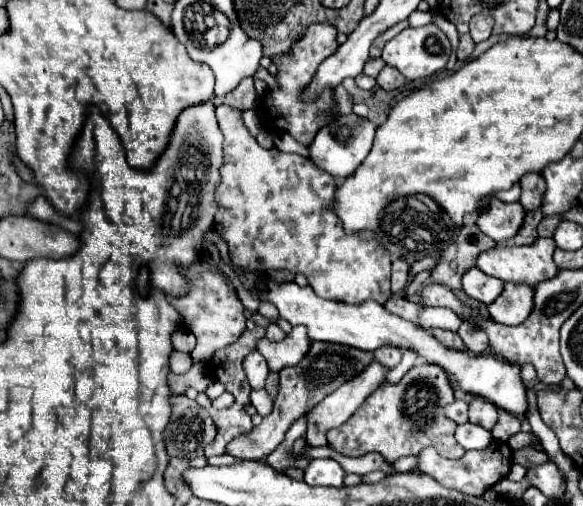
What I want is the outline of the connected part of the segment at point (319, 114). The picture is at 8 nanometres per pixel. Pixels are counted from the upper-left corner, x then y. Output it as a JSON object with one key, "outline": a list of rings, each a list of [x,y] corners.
{"outline":[[[317,22],[317,24],[311,24],[303,38],[297,40],[287,52],[283,54],[277,54],[277,56],[271,56],[271,62],[277,64],[277,88],[271,88],[267,90],[267,94],[261,98],[261,104],[259,104],[259,112],[261,112],[261,118],[263,118],[263,126],[267,132],[271,134],[279,134],[279,132],[285,132],[289,134],[291,138],[295,138],[299,144],[303,146],[309,146],[315,138],[315,134],[331,124],[337,116],[339,116],[339,106],[335,102],[335,96],[333,96],[333,88],[325,88],[321,90],[321,94],[313,100],[313,102],[301,102],[301,94],[305,92],[305,88],[309,86],[311,78],[315,76],[317,72],[317,66],[327,58],[331,56],[335,50],[337,50],[337,30],[327,24],[327,22]]]}

